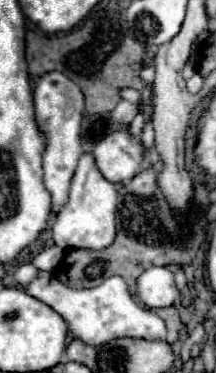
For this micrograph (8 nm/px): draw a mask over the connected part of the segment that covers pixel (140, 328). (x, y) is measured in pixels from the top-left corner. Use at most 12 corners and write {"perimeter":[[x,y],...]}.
{"perimeter":[[40,272],[26,292],[88,346],[164,340],[120,276],[72,290]]}

